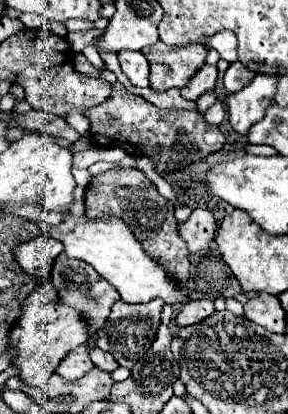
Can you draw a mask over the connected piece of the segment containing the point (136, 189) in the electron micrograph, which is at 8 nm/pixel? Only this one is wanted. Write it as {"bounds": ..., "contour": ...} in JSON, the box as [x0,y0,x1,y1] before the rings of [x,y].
{"bounds":[84,168,190,282],"contour":[[[112,168],[100,176],[90,178],[84,194],[84,206],[88,218],[116,216],[134,228],[136,238],[142,242],[144,250],[158,258],[180,282],[188,280],[190,272],[190,252],[186,242],[178,234],[178,224],[174,218],[174,206],[160,196],[156,186],[146,178],[144,172],[136,168]]]}

